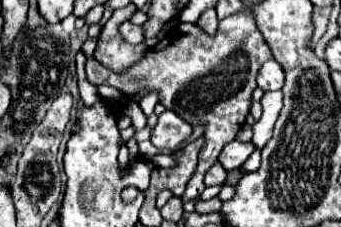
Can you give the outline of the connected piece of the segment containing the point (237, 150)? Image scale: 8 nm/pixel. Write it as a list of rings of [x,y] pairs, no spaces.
[[[231,141],[225,145],[225,149],[221,151],[221,165],[225,167],[225,171],[233,171],[239,169],[249,155],[255,151],[253,143],[241,143],[241,141]]]

